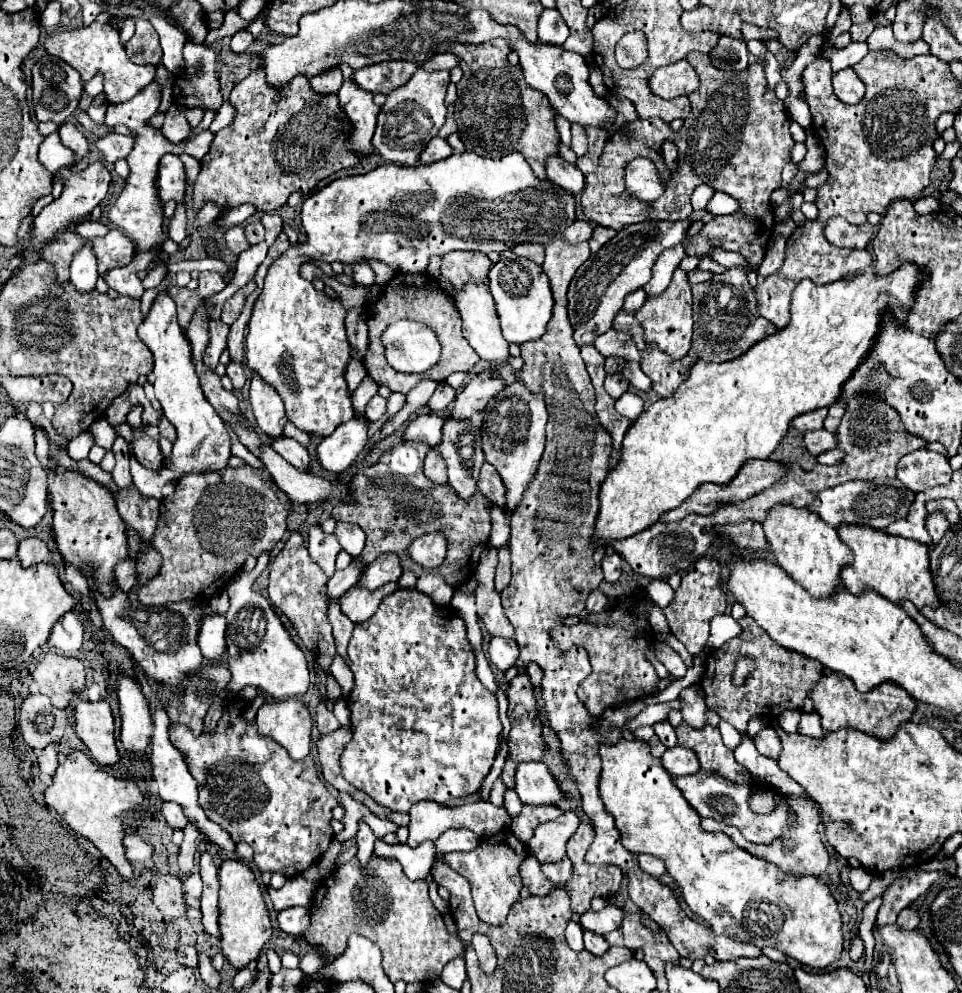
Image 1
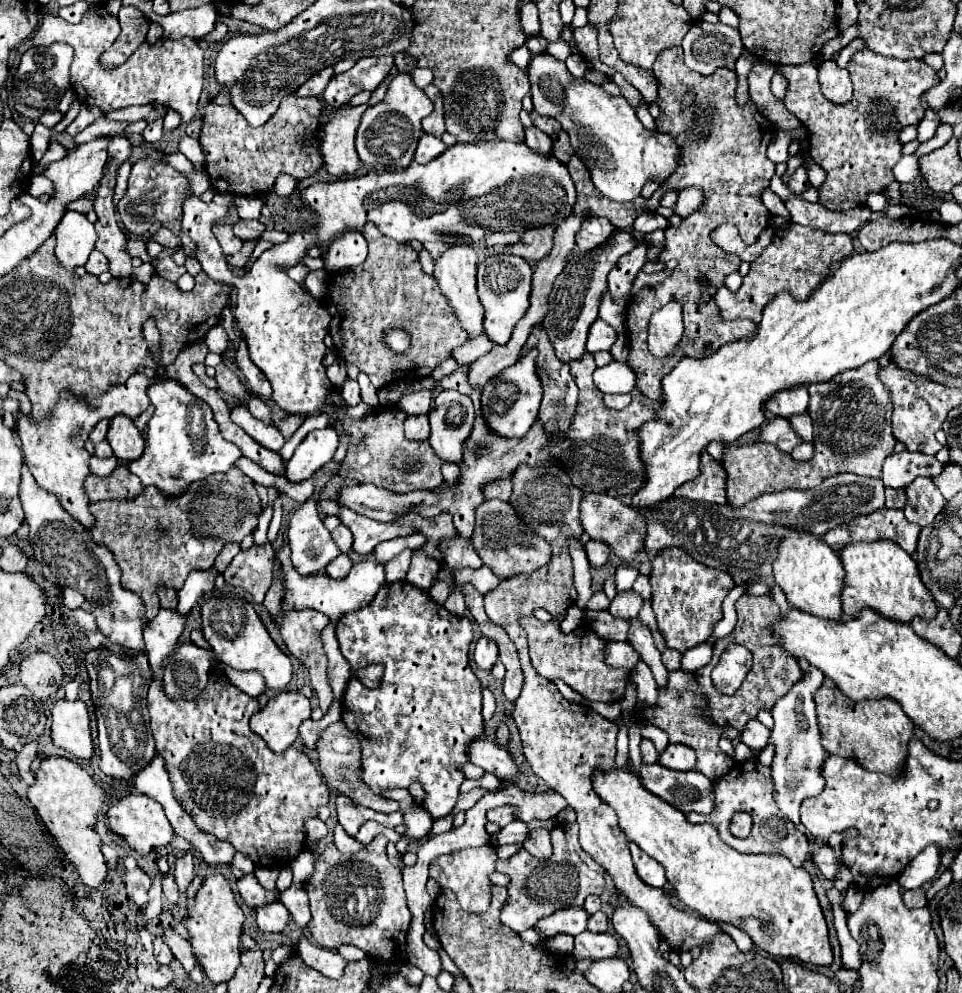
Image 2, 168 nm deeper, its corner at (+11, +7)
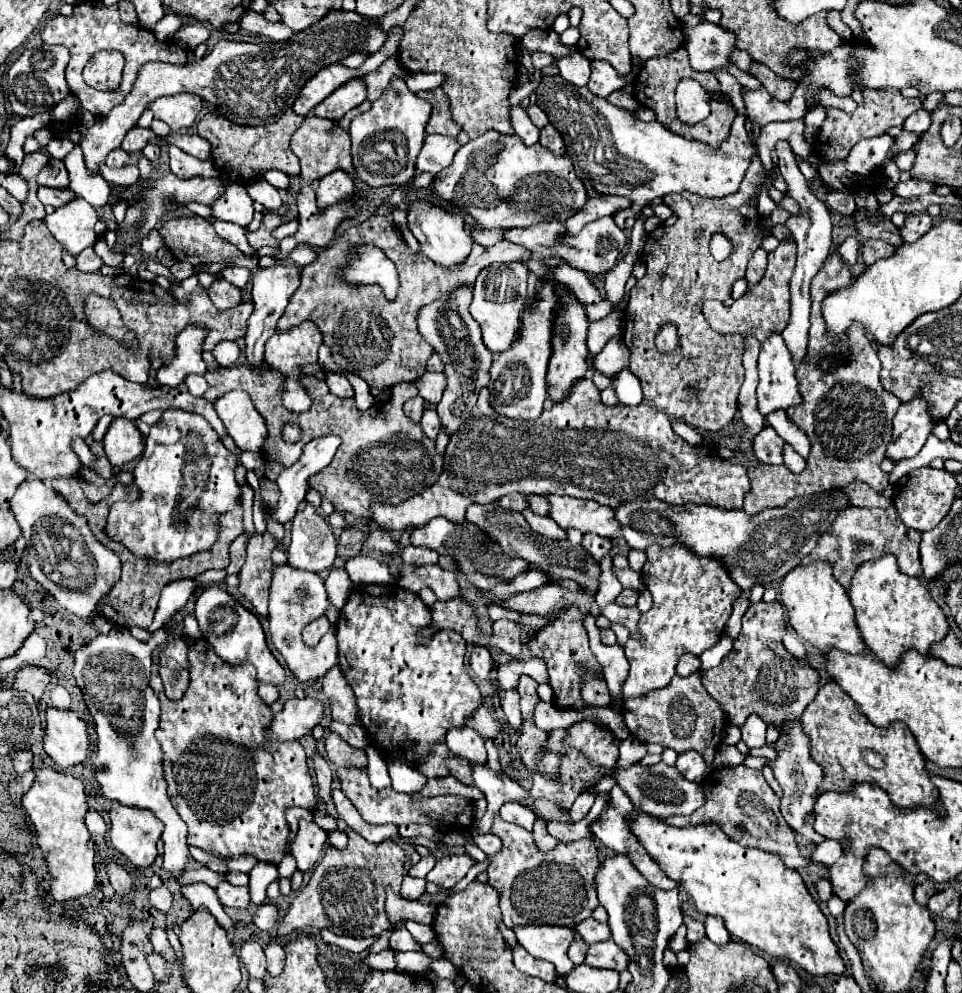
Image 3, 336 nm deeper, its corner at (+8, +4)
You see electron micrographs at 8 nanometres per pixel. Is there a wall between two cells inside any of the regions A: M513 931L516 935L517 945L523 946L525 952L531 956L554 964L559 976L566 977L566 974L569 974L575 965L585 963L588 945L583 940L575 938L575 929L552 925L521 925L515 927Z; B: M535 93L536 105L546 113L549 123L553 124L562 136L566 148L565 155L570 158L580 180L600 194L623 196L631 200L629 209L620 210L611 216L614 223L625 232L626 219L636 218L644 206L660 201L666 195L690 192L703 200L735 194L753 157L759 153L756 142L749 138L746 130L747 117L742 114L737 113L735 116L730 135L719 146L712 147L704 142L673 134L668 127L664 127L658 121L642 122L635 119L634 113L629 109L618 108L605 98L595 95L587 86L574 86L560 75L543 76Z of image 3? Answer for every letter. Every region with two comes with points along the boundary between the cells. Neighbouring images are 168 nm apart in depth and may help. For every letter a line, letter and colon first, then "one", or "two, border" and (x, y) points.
A: two, border (575, 939), (569, 944), (566, 952), (567, 957), (574, 965)
B: one

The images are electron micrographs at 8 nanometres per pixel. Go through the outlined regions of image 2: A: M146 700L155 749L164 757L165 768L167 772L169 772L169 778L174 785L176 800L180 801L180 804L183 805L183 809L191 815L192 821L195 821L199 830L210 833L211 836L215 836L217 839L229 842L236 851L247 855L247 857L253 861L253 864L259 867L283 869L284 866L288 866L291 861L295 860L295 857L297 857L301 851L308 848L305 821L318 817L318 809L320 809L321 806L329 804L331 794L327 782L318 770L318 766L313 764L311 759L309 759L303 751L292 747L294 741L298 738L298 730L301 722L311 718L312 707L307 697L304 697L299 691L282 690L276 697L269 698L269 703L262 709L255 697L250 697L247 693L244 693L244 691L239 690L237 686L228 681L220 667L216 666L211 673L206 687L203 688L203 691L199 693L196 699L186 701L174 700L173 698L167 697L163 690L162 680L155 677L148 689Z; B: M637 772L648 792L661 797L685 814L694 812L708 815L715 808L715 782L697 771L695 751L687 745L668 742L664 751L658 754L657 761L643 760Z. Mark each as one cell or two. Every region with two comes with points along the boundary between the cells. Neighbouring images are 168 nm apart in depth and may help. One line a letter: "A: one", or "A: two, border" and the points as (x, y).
A: two, border (260, 710), (249, 718), (249, 727), (274, 752), (291, 747)
B: two, border (656, 761), (667, 768), (675, 770), (695, 769)

